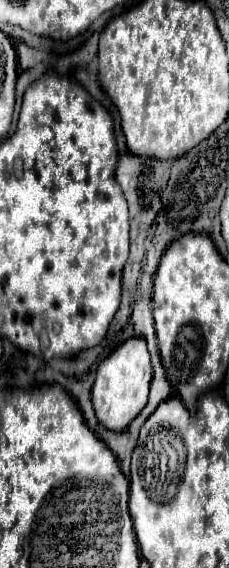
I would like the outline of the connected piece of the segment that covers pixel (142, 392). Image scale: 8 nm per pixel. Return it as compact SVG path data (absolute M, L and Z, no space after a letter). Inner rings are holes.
M132 337L98 365L96 381L92 387L92 403L98 421L110 431L124 431L128 423L146 405L150 381L152 381L152 367L150 367L150 353L146 349L146 341L142 337Z

